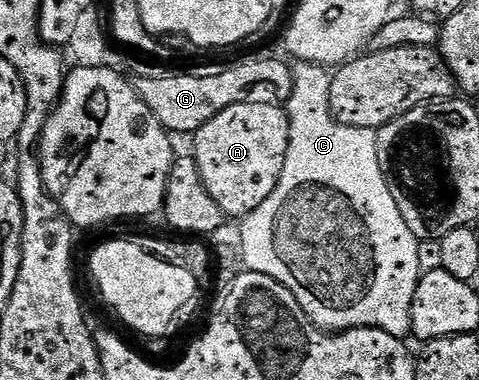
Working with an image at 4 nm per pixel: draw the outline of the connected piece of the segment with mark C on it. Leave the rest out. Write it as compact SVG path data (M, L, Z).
M295 60L291 69L294 89L286 104L290 121L286 165L274 193L240 223L244 266L286 285L286 289L294 293L298 305L302 305L313 323L325 332L377 327L407 340L412 335L410 309L414 289L422 274L422 243L410 233L406 221L402 221L398 201L394 201L394 193L390 193L390 185L386 185L382 165L378 165L377 132L342 125L335 119L330 109L332 78L327 68Z

